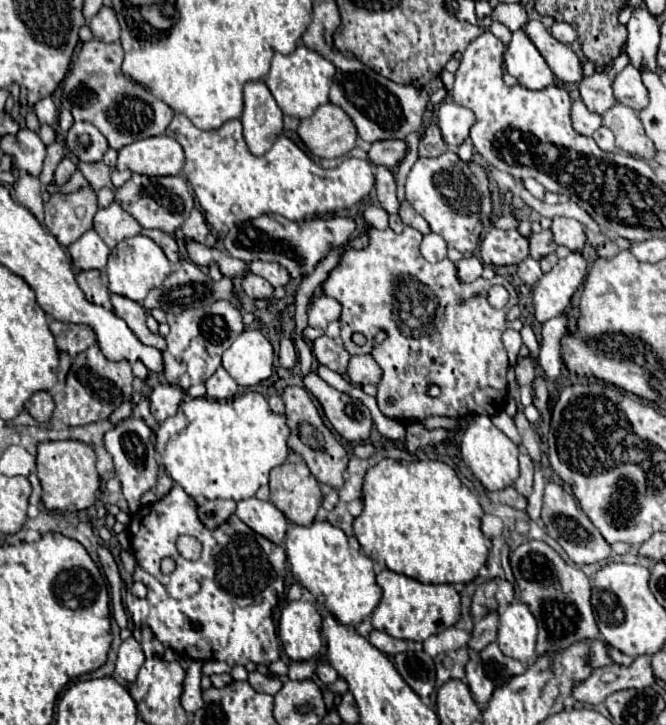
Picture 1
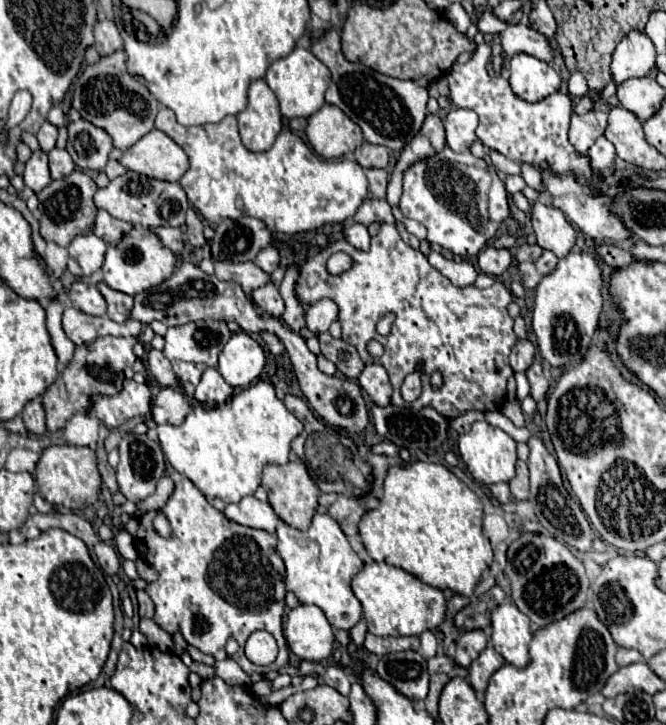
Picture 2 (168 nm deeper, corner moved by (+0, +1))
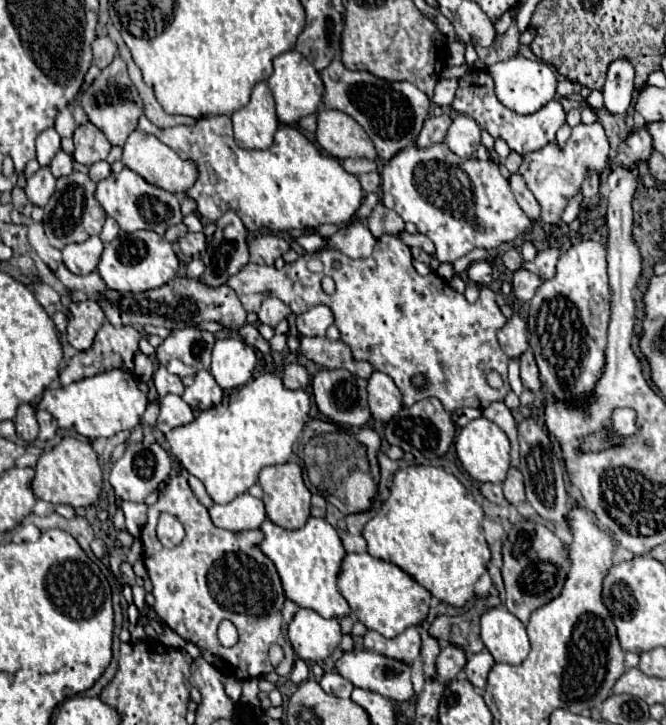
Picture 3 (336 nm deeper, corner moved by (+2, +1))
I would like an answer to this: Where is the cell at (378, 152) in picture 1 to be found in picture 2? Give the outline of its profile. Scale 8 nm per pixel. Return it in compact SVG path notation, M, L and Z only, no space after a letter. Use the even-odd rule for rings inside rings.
M362 143L354 151L354 159L364 167L386 167L388 165L388 149L382 145L372 145L372 143Z

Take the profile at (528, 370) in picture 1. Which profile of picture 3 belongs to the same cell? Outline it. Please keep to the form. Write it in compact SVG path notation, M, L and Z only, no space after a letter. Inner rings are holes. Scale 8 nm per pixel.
M514 313L514 317L508 319L508 323L498 331L498 341L504 353L514 361L518 361L520 353L528 349L528 329L518 313Z

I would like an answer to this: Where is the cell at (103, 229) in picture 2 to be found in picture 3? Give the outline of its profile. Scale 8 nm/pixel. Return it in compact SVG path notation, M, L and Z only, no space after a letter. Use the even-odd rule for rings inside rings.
M106 217L106 223L104 223L102 233L100 233L102 243L110 243L110 241L114 241L114 239L118 237L118 233L120 233L120 225L118 225L112 217Z

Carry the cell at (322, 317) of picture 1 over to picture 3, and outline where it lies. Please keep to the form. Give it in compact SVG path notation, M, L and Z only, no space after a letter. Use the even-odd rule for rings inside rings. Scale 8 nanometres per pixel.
M314 305L308 311L298 315L298 331L304 337L326 335L326 329L332 323L334 323L334 315L332 315L332 309L328 309L326 305Z

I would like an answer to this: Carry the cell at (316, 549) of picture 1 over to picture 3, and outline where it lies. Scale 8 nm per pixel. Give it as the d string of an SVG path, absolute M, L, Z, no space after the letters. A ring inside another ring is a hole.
M310 517L302 529L288 531L270 519L266 519L260 527L264 531L264 541L260 549L274 561L278 575L284 585L284 593L290 601L298 603L300 607L314 609L326 619L340 619L350 615L350 605L338 591L338 575L342 569L342 561L346 557L346 549L338 537L338 531L320 517Z

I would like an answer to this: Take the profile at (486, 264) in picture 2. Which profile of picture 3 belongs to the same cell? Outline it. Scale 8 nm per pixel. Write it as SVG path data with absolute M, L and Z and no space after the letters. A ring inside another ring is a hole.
M476 261L468 267L468 277L478 285L488 285L492 281L492 265L488 261Z

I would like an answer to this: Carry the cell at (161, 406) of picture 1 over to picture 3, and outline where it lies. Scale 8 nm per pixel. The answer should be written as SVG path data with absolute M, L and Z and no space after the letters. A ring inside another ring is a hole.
M164 395L158 399L158 405L160 405L160 413L156 427L164 433L174 427L186 425L194 419L190 405L180 395Z

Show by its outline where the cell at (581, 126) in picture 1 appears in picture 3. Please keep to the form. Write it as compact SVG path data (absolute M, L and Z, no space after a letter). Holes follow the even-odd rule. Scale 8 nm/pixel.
M596 121L592 125L580 123L580 125L572 127L572 135L566 141L564 151L558 151L556 147L554 149L544 147L540 151L524 155L518 173L524 177L528 189L532 191L536 201L540 203L544 223L556 223L560 219L564 207L578 193L578 189L590 169L594 169L596 173L604 171L606 161L608 161L608 151L610 151L610 145L608 145L604 127Z

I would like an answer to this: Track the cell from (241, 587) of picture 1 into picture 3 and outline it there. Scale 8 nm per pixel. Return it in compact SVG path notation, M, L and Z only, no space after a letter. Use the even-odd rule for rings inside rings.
M180 473L172 479L168 479L168 485L166 489L162 491L160 499L148 507L148 521L142 529L142 543L144 543L144 553L142 553L142 559L144 559L144 565L148 569L148 575L152 579L152 593L154 593L154 611L156 615L170 627L174 629L182 639L194 643L200 651L202 651L202 657L214 665L216 669L220 671L226 671L228 677L234 677L234 679L252 679L252 677L260 677L260 675L266 675L270 673L272 669L276 669L280 675L288 675L294 667L294 651L292 647L288 645L286 637L282 635L282 605L286 601L286 595L284 595L284 589L282 589L282 583L280 583L280 577L278 577L278 571L276 567L272 565L272 561L268 557L264 557L264 553L260 553L260 541L264 539L264 533L260 533L260 529L254 529L254 531L224 531L220 527L216 527L208 515L208 509L196 499L196 495L192 493L190 485L188 485L188 477L186 473ZM162 513L170 513L174 515L176 519L180 519L180 523L184 525L186 529L186 535L184 535L184 541L178 545L178 547L172 547L172 549L166 549L158 537L156 537L156 523L158 523L158 517ZM220 621L232 621L238 629L238 643L230 649L222 647L220 641L218 641L218 625ZM270 645L280 645L282 651L284 651L284 659L278 667L274 667L268 659L268 649Z

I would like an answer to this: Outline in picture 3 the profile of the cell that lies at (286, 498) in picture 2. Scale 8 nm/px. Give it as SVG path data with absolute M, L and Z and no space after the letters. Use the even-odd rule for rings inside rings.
M284 463L284 465L272 465L264 467L260 471L260 487L264 489L264 505L266 505L266 515L280 527L284 529L300 529L304 527L304 521L310 517L310 491L304 485L302 479L302 469L298 463Z

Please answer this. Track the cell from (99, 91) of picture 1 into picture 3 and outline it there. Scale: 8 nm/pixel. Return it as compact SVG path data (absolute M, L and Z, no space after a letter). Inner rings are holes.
M116 57L106 69L100 71L100 75L90 83L84 85L80 91L80 105L84 113L88 115L90 123L94 123L112 145L124 147L128 135L136 131L138 119L144 115L144 103L134 87L134 83L128 77L126 63L122 57Z

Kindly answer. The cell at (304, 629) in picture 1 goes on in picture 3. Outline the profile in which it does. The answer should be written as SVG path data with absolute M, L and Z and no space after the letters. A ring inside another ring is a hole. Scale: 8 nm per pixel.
M298 609L288 625L288 639L304 661L322 661L332 655L342 639L338 619L324 619L312 609Z

